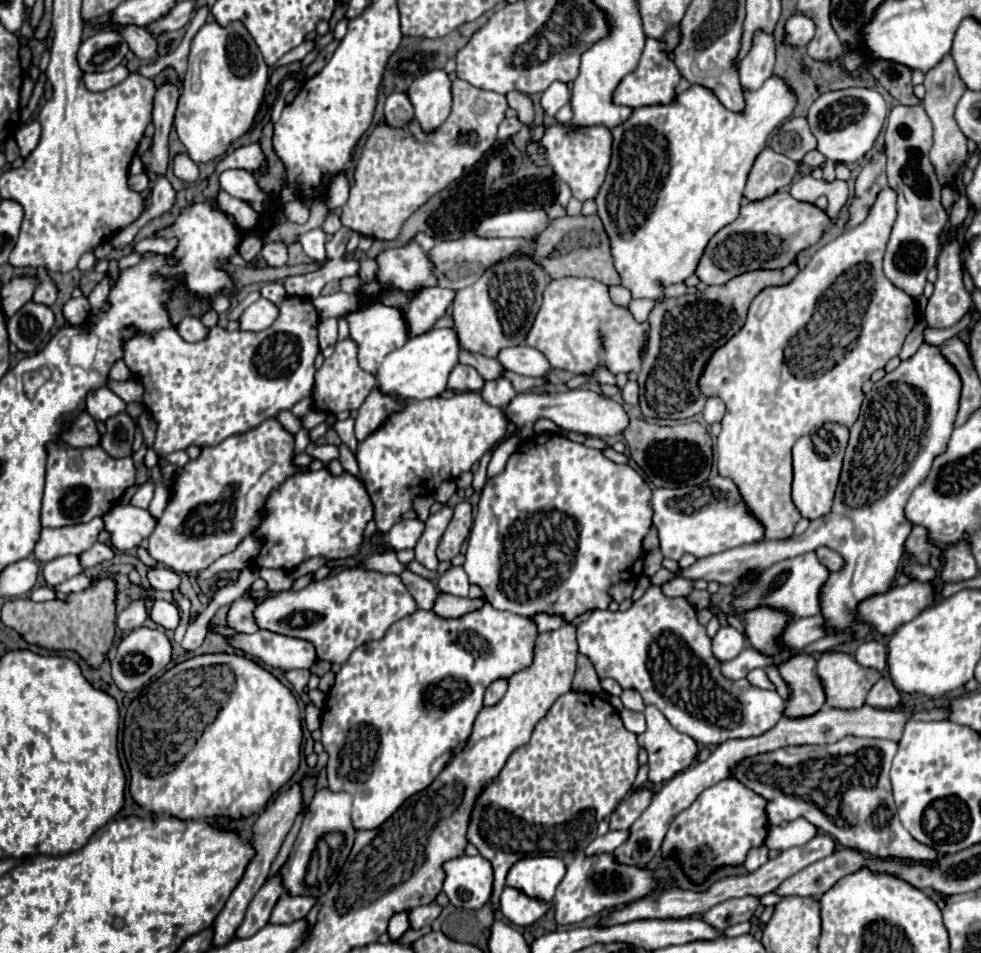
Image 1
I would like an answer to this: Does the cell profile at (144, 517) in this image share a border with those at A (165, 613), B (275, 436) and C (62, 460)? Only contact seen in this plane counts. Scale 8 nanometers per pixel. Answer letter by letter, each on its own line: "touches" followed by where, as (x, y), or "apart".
A: apart
B: touches (153, 529)
C: touches (110, 509)

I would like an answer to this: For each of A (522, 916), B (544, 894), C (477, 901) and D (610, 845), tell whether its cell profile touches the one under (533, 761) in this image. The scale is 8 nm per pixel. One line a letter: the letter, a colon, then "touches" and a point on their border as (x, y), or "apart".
A: touches (499, 899)
B: touches (530, 856)
C: touches (492, 874)
D: touches (590, 843)

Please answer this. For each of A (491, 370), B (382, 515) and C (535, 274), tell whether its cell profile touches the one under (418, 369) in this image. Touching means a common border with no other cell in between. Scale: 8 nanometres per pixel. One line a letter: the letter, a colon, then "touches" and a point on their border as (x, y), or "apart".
A: touches (458, 354)
B: touches (420, 399)
C: touches (457, 337)

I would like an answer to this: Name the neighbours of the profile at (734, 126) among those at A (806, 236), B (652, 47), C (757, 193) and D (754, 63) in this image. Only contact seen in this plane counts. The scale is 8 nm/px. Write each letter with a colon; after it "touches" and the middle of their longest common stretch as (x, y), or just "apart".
A: touches (716, 233)
B: touches (656, 105)
C: touches (749, 171)
D: touches (758, 88)

